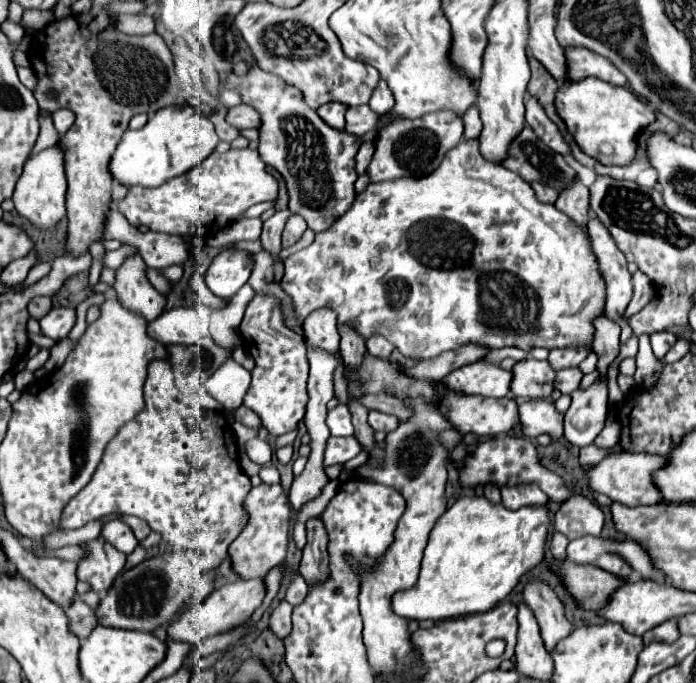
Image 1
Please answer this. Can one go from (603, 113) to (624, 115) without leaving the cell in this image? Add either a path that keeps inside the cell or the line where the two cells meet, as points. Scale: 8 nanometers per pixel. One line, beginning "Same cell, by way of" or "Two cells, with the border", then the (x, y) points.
Same cell, by way of (613, 111)

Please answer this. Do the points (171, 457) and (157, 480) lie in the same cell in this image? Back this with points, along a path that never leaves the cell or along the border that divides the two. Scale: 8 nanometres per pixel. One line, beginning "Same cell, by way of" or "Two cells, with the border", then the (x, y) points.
Same cell, by way of (163, 469)

